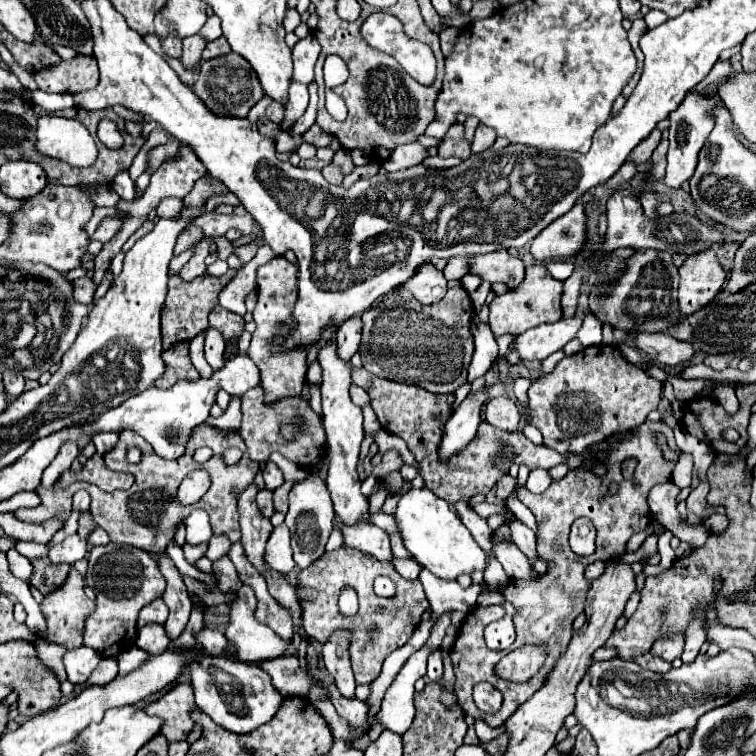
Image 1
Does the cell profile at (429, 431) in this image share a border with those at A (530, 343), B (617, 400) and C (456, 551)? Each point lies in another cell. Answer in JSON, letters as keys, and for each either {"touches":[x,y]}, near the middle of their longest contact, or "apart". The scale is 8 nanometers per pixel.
{"A":"apart","B":{"touches":[563,453]},"C":{"touches":[439,496]}}

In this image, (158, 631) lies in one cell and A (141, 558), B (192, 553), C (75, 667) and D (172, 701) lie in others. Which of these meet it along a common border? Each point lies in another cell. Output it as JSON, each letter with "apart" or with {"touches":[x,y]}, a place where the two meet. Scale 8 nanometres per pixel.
{"A":{"touches":[136,636]},"B":"apart","C":"apart","D":"apart"}

